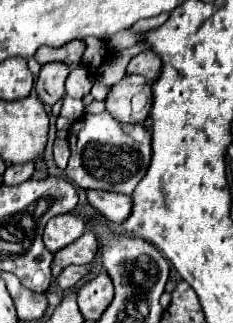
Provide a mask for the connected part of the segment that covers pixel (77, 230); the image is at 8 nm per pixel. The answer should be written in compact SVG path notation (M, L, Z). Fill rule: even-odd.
M68 212L48 220L44 228L44 244L50 252L58 252L60 248L78 240L84 232L86 232L86 224L82 222L82 218L76 216L74 212Z

